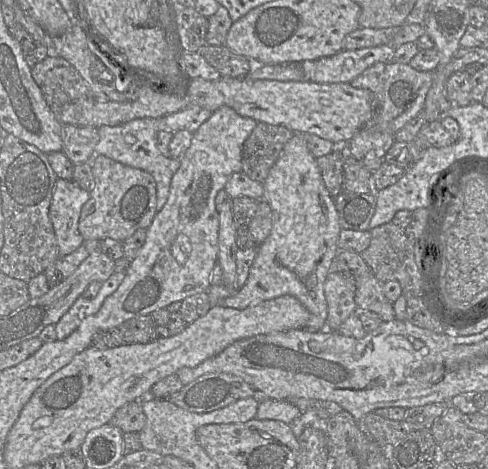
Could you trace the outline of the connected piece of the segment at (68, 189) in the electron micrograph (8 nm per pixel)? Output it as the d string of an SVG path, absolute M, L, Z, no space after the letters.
M58 178L53 190L49 217L58 242L59 257L64 257L81 246L84 238L78 224L83 205L89 200L90 192L83 190L73 181Z

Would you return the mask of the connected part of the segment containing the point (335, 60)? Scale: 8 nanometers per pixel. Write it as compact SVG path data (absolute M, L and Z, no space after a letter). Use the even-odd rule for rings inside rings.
M379 45L356 50L341 50L333 56L315 61L310 81L315 83L350 83L368 67L377 62L389 63L395 48Z

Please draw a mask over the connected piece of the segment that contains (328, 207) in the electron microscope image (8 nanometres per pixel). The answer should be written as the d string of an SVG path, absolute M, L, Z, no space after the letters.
M294 133L285 144L276 163L263 183L263 199L272 210L273 227L268 238L258 246L257 255L250 268L245 285L234 295L223 299L219 306L244 310L260 302L290 295L297 298L310 313L305 329L317 332L326 329L327 302L324 283L328 273L334 268L334 259L338 253L337 240L341 231L334 197L326 189L316 158L308 149L304 135Z

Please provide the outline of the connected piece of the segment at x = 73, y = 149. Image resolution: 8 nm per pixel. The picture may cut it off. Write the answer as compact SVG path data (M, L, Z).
M63 125L62 152L74 164L90 162L100 140L98 128L90 126Z

